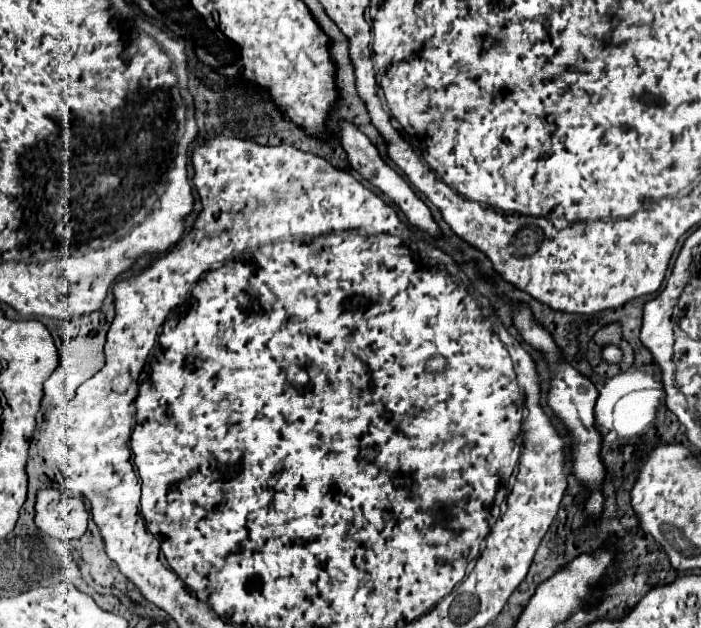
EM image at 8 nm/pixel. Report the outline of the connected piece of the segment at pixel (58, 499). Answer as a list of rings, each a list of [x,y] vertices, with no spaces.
[[[42,489],[36,499],[36,525],[50,537],[76,541],[86,533],[88,511],[82,499],[64,495],[62,489]]]

